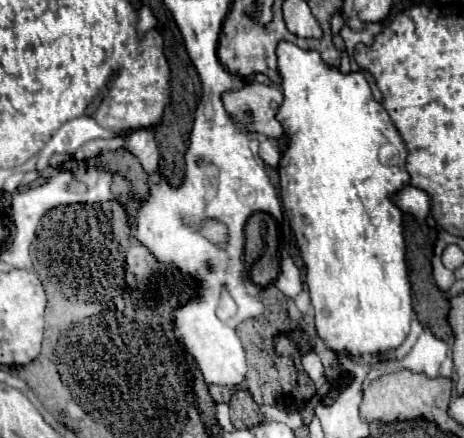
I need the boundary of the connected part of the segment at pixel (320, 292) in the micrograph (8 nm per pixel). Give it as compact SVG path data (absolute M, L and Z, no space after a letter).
M280 42L276 54L284 94L276 120L288 136L288 148L278 166L280 198L306 264L318 336L334 352L376 354L398 348L410 332L412 288L404 258L402 212L392 196L410 184L404 166L408 148L384 106L374 100L362 72L344 74L326 64L320 52L298 48L292 42Z

